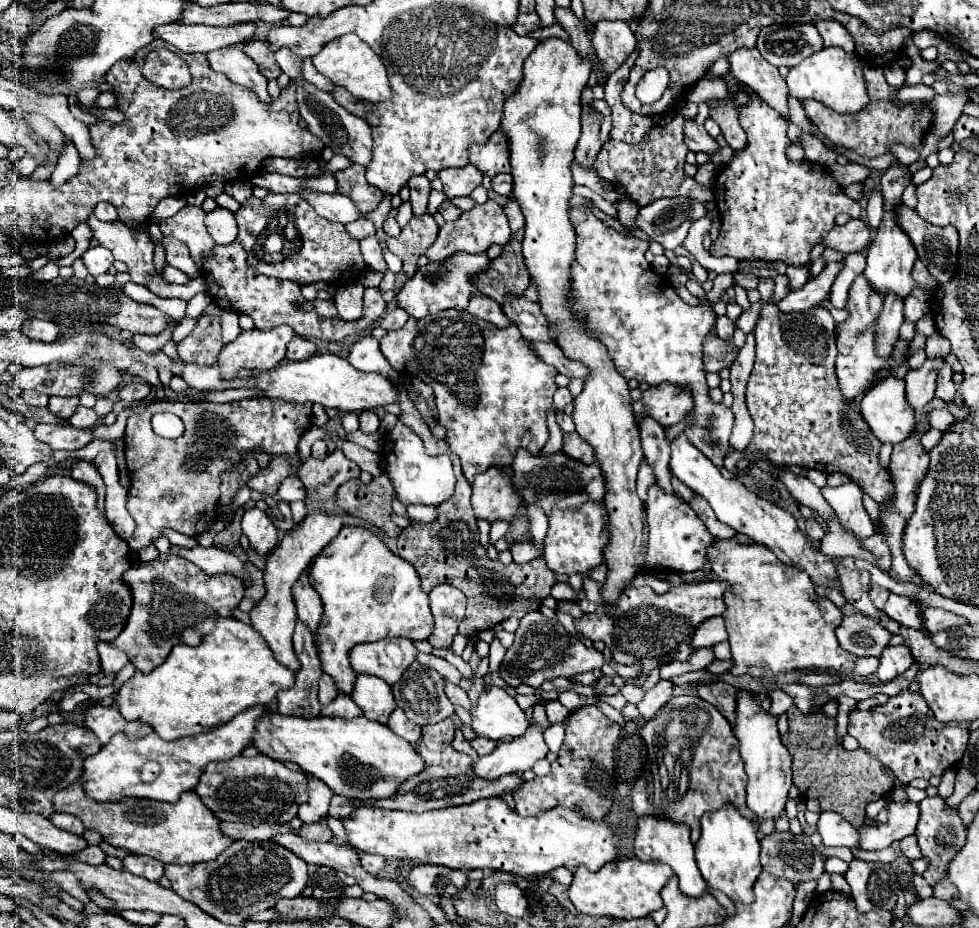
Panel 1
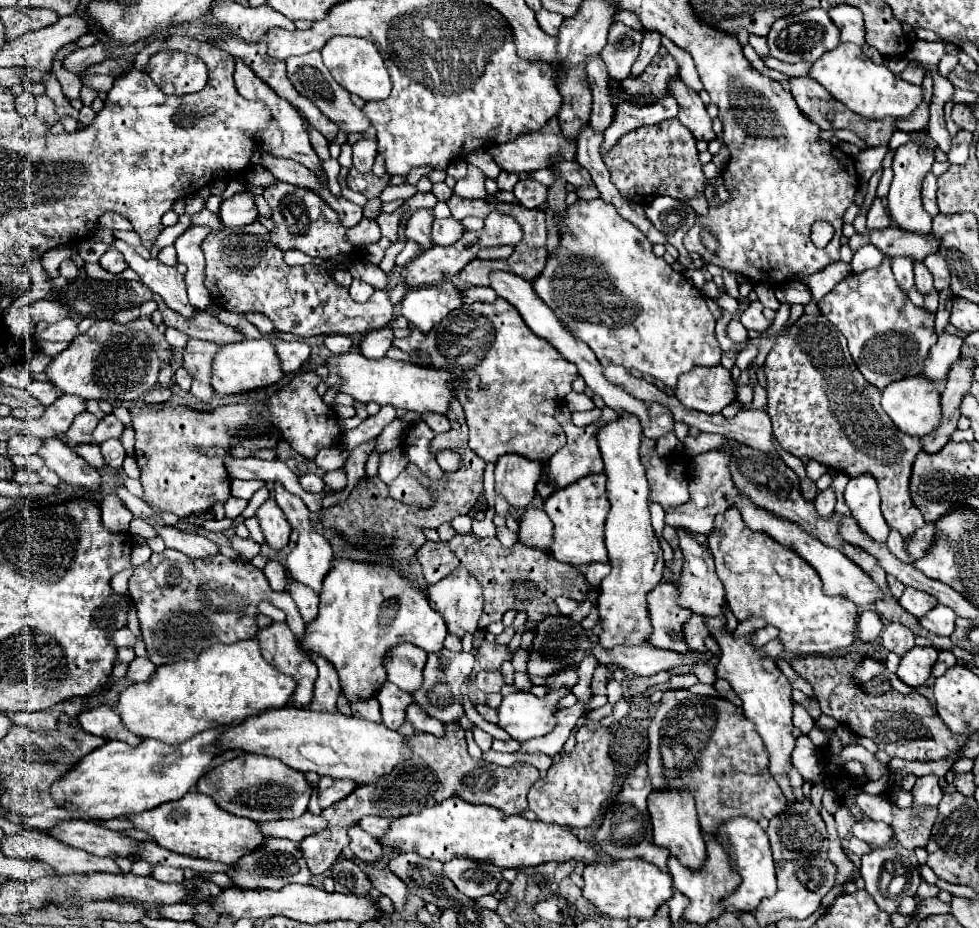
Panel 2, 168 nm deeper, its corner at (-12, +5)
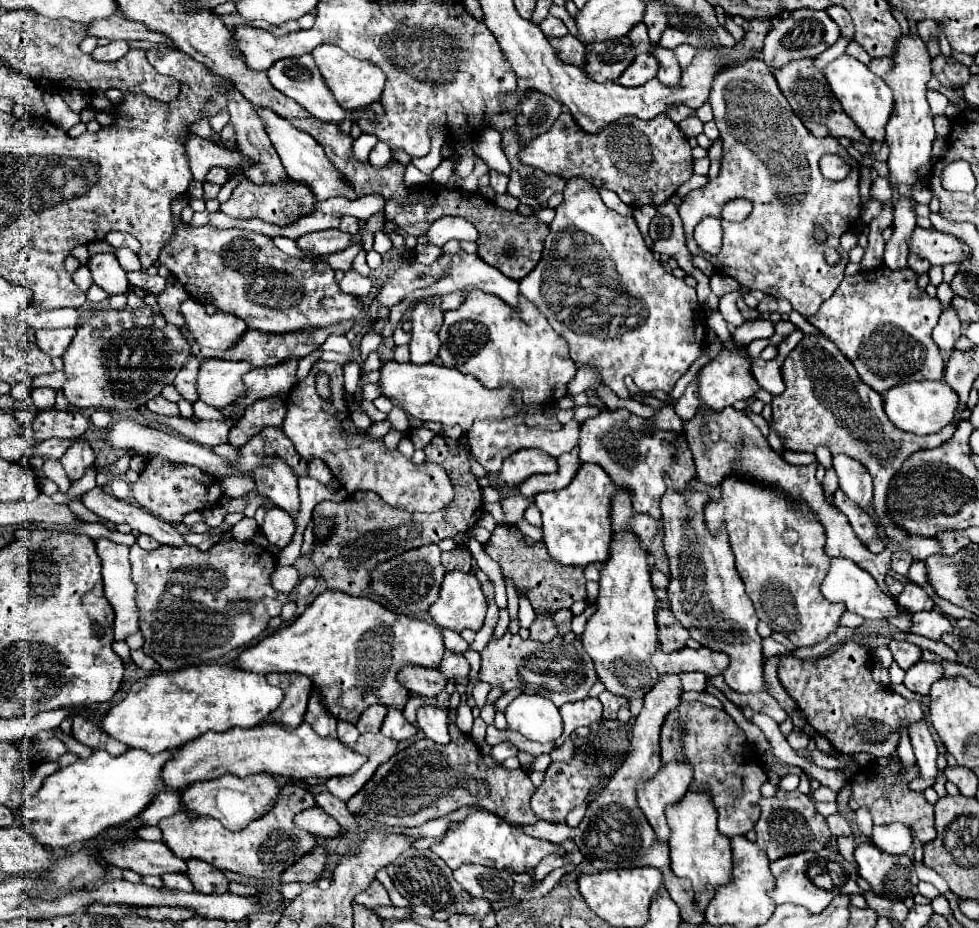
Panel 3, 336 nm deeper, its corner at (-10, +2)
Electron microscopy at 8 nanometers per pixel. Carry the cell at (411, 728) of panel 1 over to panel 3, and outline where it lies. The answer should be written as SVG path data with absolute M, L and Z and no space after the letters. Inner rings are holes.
M422 706L416 712L416 724L424 732L426 738L434 740L436 744L448 744L448 714L436 706Z

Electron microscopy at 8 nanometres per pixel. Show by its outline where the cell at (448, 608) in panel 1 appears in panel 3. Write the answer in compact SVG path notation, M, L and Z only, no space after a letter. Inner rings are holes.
M446 572L444 580L442 580L442 588L440 588L440 596L438 600L430 606L430 616L434 618L434 622L440 628L450 628L454 632L462 632L466 628L478 632L484 624L484 616L486 616L486 598L480 590L480 582L476 580L476 576L472 572L464 574L464 572Z

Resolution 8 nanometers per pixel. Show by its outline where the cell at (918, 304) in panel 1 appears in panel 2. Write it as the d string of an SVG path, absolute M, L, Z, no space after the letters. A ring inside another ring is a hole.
M914 263L914 279L916 279L916 287L922 295L926 295L928 291L932 291L932 275L928 271L928 267L924 263Z

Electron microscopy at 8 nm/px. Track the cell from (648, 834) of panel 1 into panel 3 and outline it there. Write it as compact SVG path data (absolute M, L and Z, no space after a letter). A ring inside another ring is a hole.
M664 766L648 782L638 786L638 804L644 810L650 826L660 842L668 842L670 828L666 824L666 806L684 798L692 782L692 770L688 766Z

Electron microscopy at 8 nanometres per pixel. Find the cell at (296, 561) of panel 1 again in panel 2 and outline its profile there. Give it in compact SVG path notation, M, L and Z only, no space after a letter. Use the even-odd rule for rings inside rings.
M272 623L268 629L258 631L262 657L270 661L280 673L296 681L292 707L306 707L312 701L314 681L318 677L316 665L300 651L298 641L286 623Z

